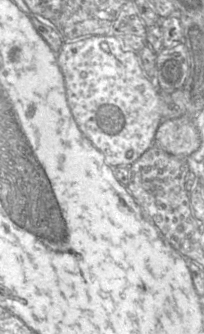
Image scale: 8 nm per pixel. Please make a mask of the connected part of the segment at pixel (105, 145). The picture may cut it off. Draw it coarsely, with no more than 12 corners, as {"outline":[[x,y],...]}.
{"outline":[[113,35],[57,63],[82,134],[112,168],[153,144],[160,92]]}

